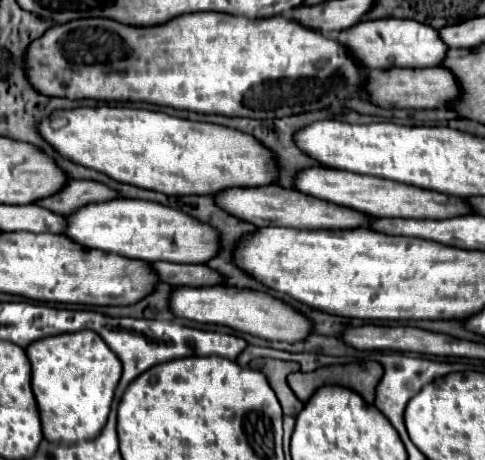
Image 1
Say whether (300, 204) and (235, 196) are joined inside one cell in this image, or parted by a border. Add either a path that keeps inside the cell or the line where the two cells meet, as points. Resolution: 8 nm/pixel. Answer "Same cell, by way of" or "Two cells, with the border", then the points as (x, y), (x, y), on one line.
Same cell, by way of (268, 198)

